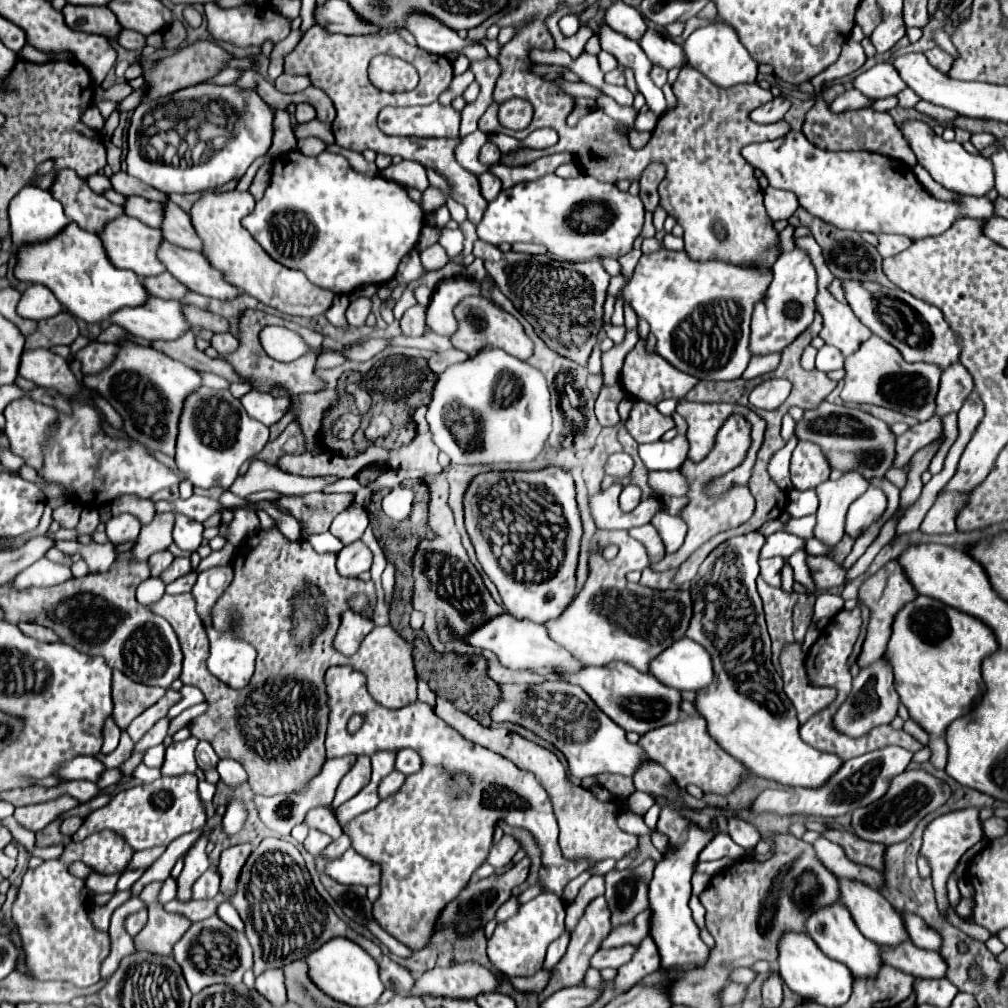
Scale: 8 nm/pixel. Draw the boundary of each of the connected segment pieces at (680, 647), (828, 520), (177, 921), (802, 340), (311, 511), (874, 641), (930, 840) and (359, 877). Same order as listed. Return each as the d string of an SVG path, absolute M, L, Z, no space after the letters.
M681 638L649 662L649 674L677 690L699 692L715 678L709 652L689 638Z
M845 472L837 482L827 480L815 488L819 498L817 524L813 536L827 548L835 548L845 534L845 514L851 502L855 502L867 490L867 480L857 472Z
M162 882L149 883L139 895L149 904L149 922L135 936L135 946L141 952L171 956L175 942L189 930L191 920L179 914L169 914L157 904L161 886Z
M817 312L813 324L803 334L799 334L797 340L793 340L787 348L783 349L779 368L769 372L769 374L763 374L763 376L755 378L755 386L761 384L763 380L769 380L769 378L787 378L793 384L793 390L791 390L786 401L793 401L794 405L798 405L804 410L816 408L817 404L823 402L837 386L837 382L831 380L827 374L821 374L817 370L805 372L799 366L799 358L803 354L803 348L819 332L821 332L821 314Z
M303 494L303 496L283 496L277 500L283 508L291 510L291 514L305 522L309 534L327 532L331 520L353 504L353 494Z
M897 560L887 562L879 572L875 572L873 576L869 576L861 588L859 588L859 602L865 604L869 608L869 624L867 624L867 632L865 632L865 640L863 640L863 648L861 654L857 658L859 668L867 668L873 662L877 662L885 650L885 642L889 640L891 634L891 624L893 624L893 616L897 614L897 610L901 606L905 606L905 602L911 602L913 598L917 598L915 588L909 584L909 580L905 578L901 566Z
M965 808L957 812L949 812L945 816L935 818L923 832L923 846L919 856L923 856L931 868L931 878L933 878L933 888L937 896L937 908L943 918L947 918L949 910L949 900L947 900L947 878L955 870L959 858L979 840L983 838L983 828L979 822L979 808Z
M349 848L341 858L325 862L321 856L317 858L317 868L325 870L333 880L341 884L361 884L375 886L381 880L381 866L367 860L353 848Z

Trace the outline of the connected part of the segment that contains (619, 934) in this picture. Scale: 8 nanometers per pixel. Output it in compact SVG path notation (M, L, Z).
M643 910L631 924L623 924L611 930L611 934L603 940L601 948L617 948L625 944L637 946L645 936L651 934L651 910Z

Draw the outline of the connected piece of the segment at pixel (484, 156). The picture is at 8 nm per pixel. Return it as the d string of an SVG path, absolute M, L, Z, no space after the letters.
M487 142L487 144L481 148L481 154L479 154L479 162L481 162L481 164L493 166L493 164L499 162L499 158L501 158L501 152L499 152L499 148L497 148L495 144Z

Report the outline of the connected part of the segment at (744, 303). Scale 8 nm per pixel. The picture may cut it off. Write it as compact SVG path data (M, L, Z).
M661 248L651 254L643 254L635 266L633 278L623 290L623 298L633 306L637 316L651 324L651 332L657 338L657 354L661 354L677 370L691 374L699 380L737 380L745 372L749 354L749 324L753 306L765 296L771 284L771 270L765 266L737 266L723 260L699 262L691 260L685 250L673 252Z

